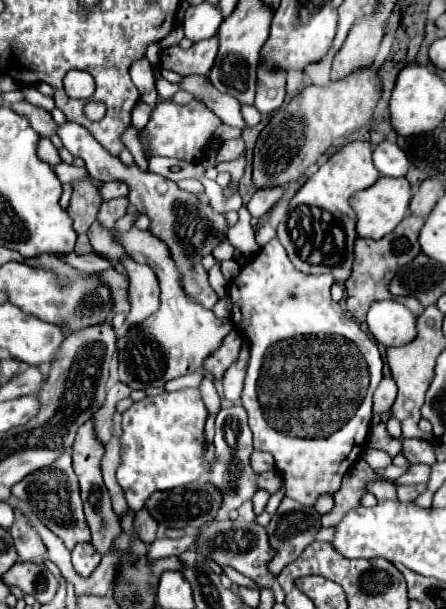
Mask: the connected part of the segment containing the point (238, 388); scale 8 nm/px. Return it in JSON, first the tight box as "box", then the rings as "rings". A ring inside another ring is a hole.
{"box":[222,349,248,401],"rings":[[[242,349],[238,361],[236,361],[236,363],[226,371],[226,375],[222,377],[224,397],[226,397],[226,399],[230,399],[230,401],[240,401],[246,367],[248,367],[248,349]]]}

